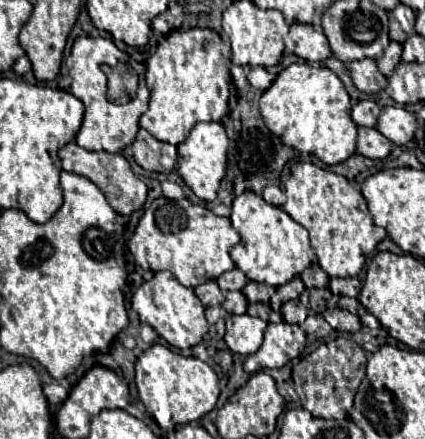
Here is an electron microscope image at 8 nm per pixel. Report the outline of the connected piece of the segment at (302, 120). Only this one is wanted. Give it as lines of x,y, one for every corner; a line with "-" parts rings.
296,62
284,68
260,98
266,128
286,146
314,154
324,164
340,164
356,152
356,124
350,118
350,108
342,80
318,62

